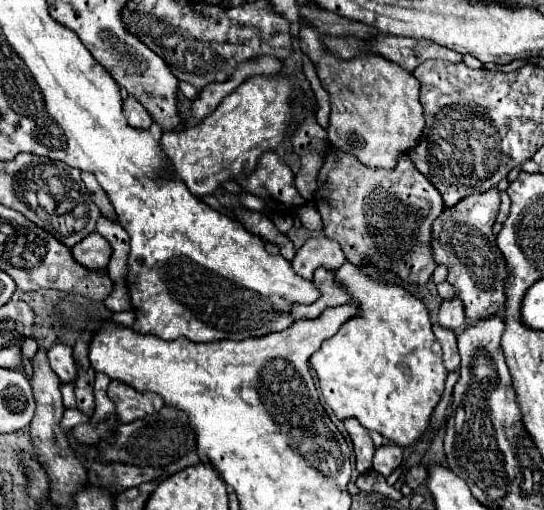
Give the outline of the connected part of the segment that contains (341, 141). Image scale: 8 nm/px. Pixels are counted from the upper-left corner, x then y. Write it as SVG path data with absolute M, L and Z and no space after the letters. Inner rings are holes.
M301 26L301 50L317 68L321 86L329 92L329 142L333 148L353 154L361 164L371 168L393 170L401 154L409 152L425 128L423 108L419 104L419 82L399 64L375 54L361 54L355 60L333 58L313 26Z

